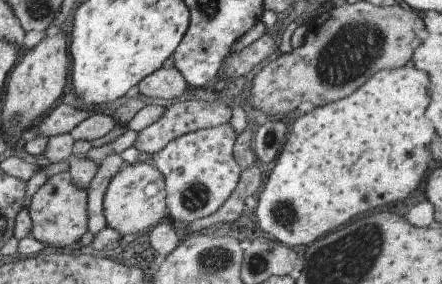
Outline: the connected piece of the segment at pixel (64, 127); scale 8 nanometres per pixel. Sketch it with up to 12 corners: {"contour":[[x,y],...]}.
{"contour":[[57,103],[34,129],[43,138],[68,134],[88,114]]}

